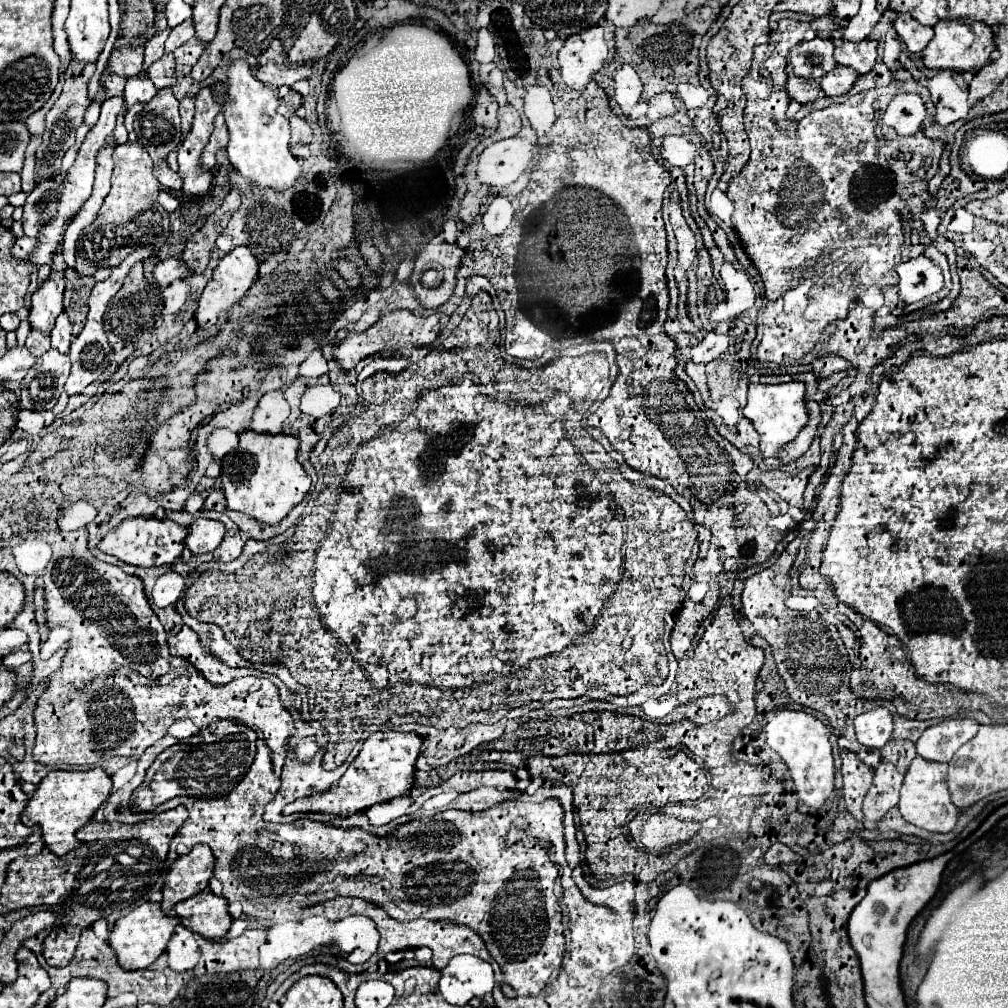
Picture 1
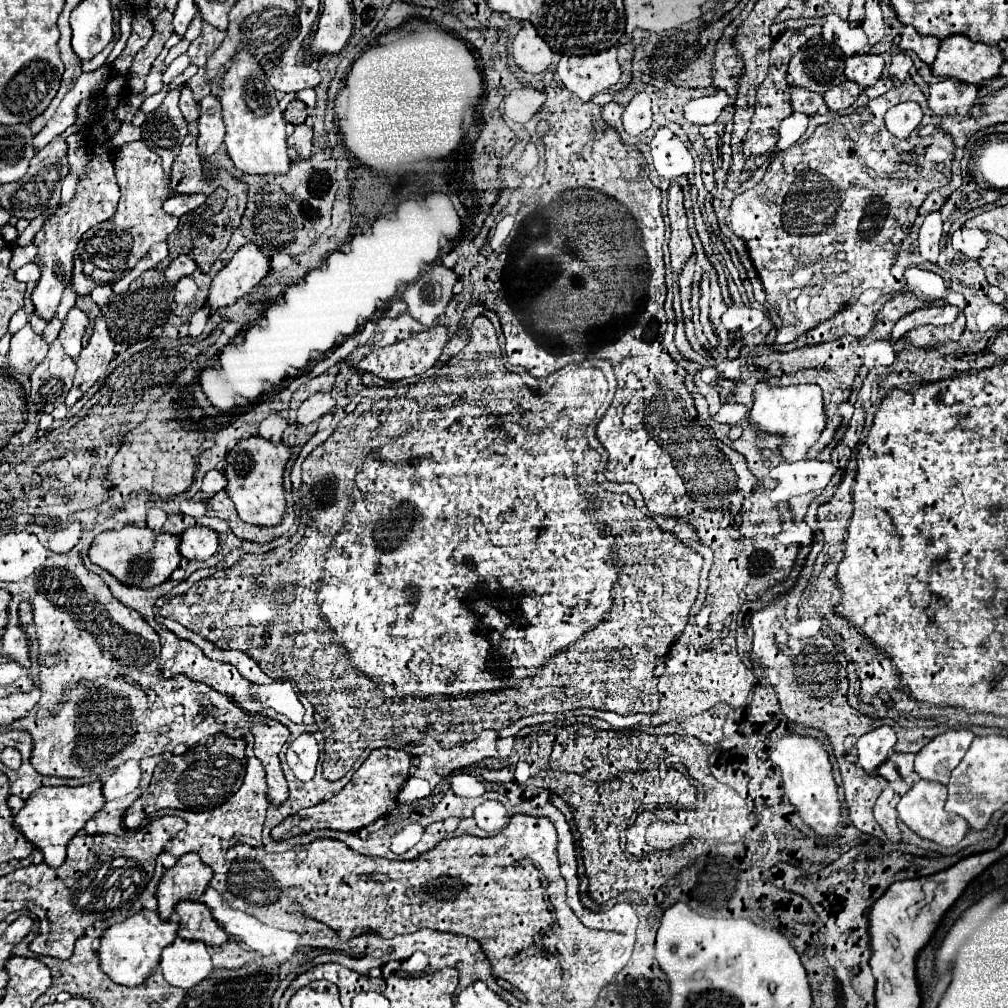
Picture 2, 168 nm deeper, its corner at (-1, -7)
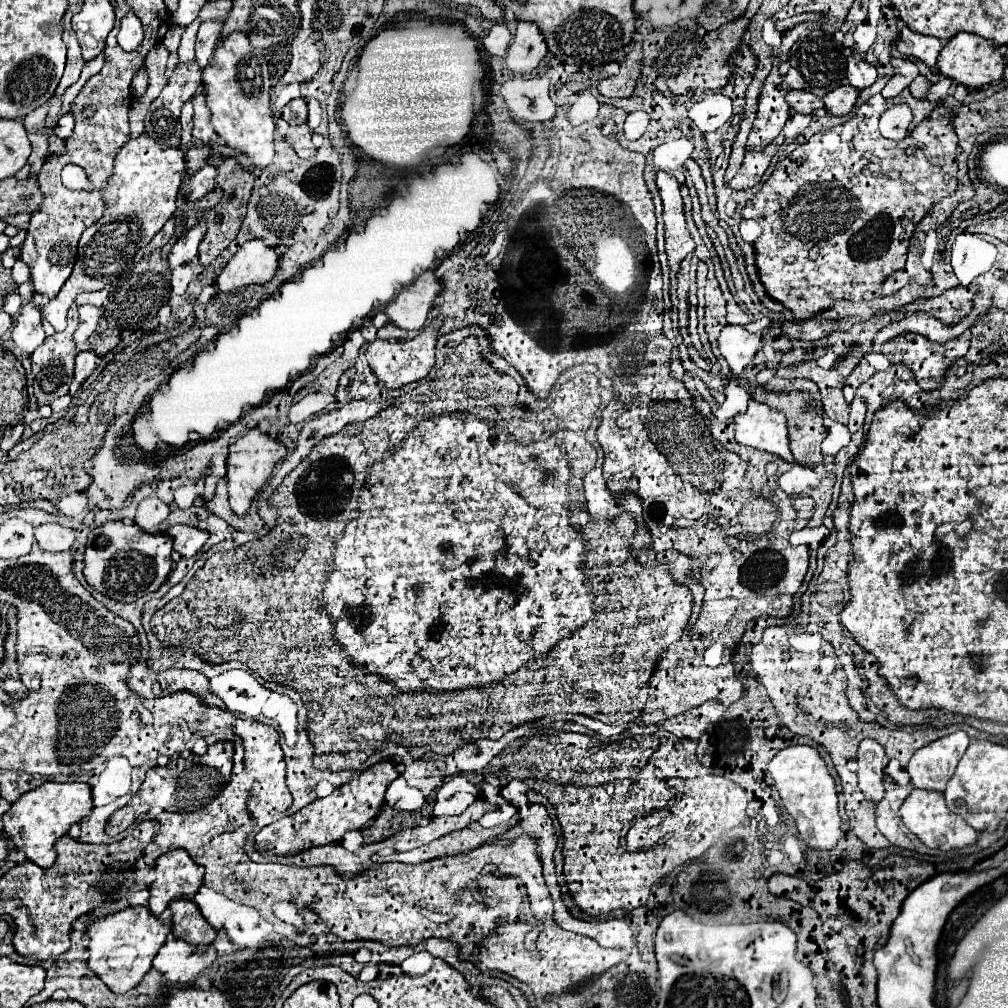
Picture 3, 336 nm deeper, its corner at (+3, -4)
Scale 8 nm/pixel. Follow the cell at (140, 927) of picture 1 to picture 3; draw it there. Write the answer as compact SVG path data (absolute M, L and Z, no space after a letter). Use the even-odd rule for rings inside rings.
M127 907L115 915L95 919L87 927L89 935L89 967L113 993L127 993L151 969L151 961L165 943L171 923L157 919L147 907Z

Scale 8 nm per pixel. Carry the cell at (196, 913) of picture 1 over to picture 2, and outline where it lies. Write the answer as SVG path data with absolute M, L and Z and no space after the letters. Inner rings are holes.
M179 902L175 906L179 916L179 938L201 940L207 946L221 946L227 942L227 932L213 920L209 908L199 902Z

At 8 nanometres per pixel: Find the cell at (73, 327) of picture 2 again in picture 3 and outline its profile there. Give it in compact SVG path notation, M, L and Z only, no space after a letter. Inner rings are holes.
M81 305L79 307L79 325L77 325L77 331L73 335L73 341L77 345L85 343L89 339L89 335L95 331L101 317L103 317L101 309L97 309L93 305Z

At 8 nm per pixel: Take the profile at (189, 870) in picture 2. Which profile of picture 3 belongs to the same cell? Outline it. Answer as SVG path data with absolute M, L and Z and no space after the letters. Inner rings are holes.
M175 849L157 859L155 881L149 885L149 911L161 915L171 899L193 899L203 885L205 869L185 849Z

